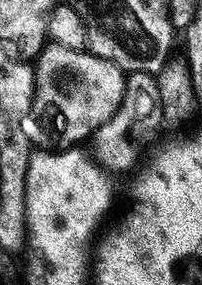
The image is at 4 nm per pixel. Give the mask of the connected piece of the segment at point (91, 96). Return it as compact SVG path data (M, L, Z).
M47 42L42 52L36 56L36 88L32 111L35 116L38 114L38 119L55 148L70 149L81 144L78 143L81 139L89 140L94 132L118 112L118 107L122 104L126 93L126 75L121 67L114 64L113 58L101 59L94 54L98 53L90 49L64 49L63 46Z

